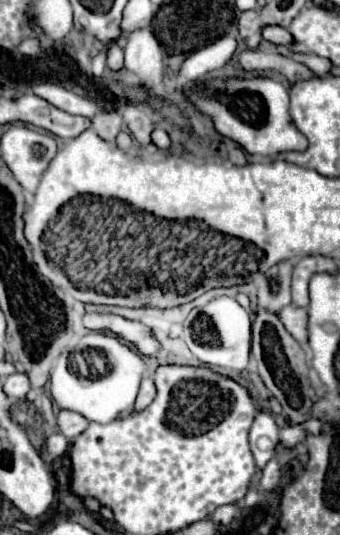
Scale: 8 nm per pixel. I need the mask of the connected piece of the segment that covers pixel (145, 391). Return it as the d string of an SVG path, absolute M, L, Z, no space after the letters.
M143 379L139 387L139 395L135 401L135 411L143 411L155 399L155 385L153 379Z

